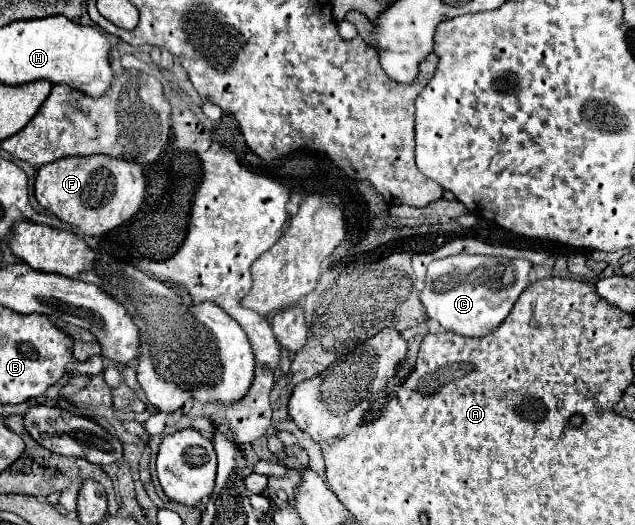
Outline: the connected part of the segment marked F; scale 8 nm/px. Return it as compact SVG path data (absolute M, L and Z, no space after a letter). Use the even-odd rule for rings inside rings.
M108 155L56 159L38 169L34 185L36 201L44 209L86 235L104 235L126 223L140 209L144 191L146 179L142 165Z

